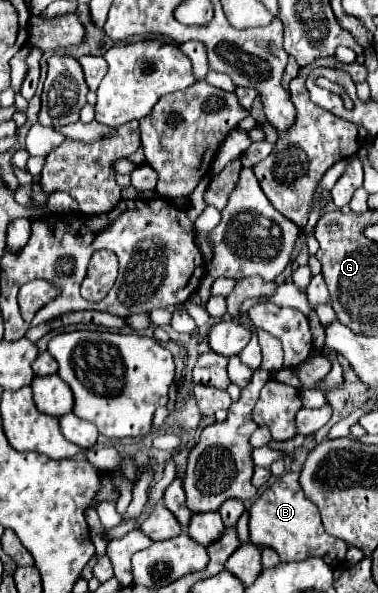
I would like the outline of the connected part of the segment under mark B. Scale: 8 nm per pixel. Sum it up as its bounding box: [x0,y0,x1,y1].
[248,472,348,568]

